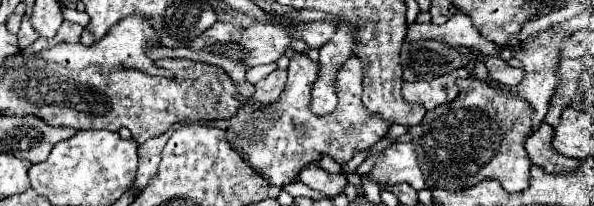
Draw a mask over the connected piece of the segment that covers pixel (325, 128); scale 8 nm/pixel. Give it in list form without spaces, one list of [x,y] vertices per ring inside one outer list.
[[[296,54],[290,60],[288,66],[288,82],[282,90],[278,102],[272,102],[268,106],[252,106],[254,112],[242,114],[242,130],[240,120],[226,120],[226,122],[212,122],[212,126],[226,128],[230,138],[236,140],[236,150],[246,158],[246,162],[260,172],[270,184],[284,186],[296,180],[298,170],[318,160],[320,154],[330,154],[336,162],[348,162],[358,150],[374,146],[378,140],[382,140],[388,130],[390,122],[386,122],[380,114],[368,114],[368,110],[362,106],[362,74],[364,66],[362,60],[352,56],[348,58],[336,78],[336,90],[338,90],[338,108],[332,114],[326,114],[322,118],[316,118],[308,112],[310,102],[310,90],[312,82],[316,80],[318,64],[314,64],[306,54]]]

